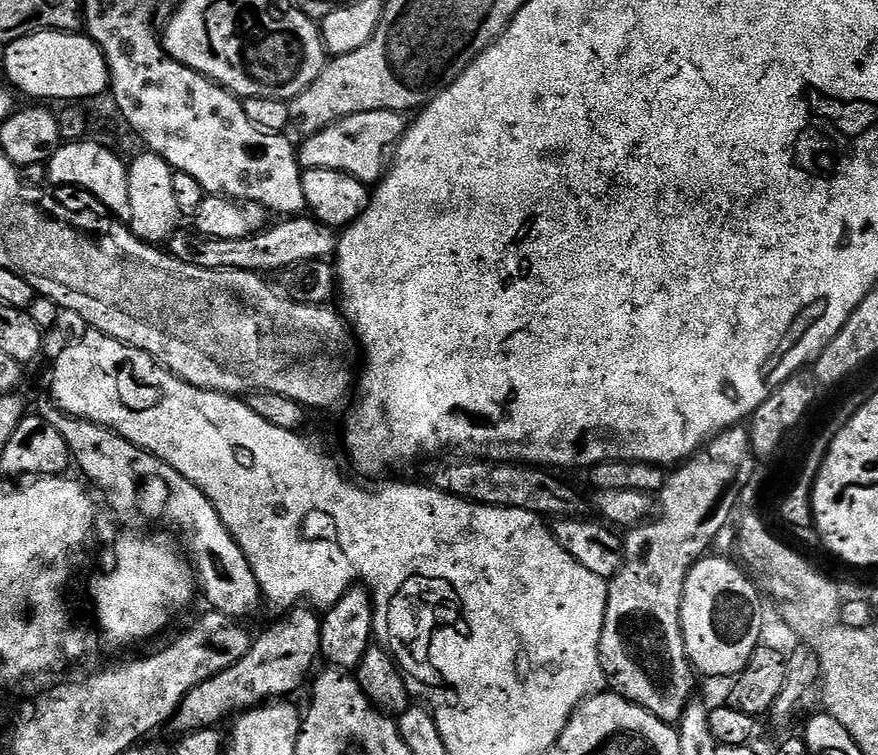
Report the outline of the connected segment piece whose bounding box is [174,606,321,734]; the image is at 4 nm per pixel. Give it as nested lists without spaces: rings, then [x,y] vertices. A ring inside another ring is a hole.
[[[308,606],[291,609],[289,616],[292,616],[289,620],[272,624],[261,636],[257,635],[250,650],[242,659],[234,662],[234,666],[194,686],[194,690],[186,694],[186,698],[180,703],[179,712],[174,717],[178,733],[211,729],[228,715],[231,717],[233,713],[239,714],[249,708],[258,708],[269,702],[291,697],[288,696],[291,692],[296,692],[303,686],[312,663],[320,656],[321,617]]]

